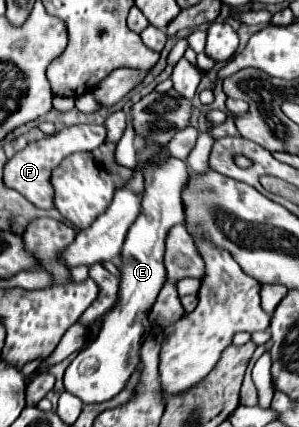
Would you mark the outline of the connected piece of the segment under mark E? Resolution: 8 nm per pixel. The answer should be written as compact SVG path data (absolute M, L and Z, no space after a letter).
M150 140L140 142L136 148L136 164L144 174L144 198L142 210L136 222L130 226L122 252L120 252L120 288L118 302L112 310L102 314L96 336L84 350L70 362L64 374L64 386L70 394L78 396L82 404L100 404L112 400L120 390L126 388L130 376L142 366L140 346L150 334L148 312L156 302L158 292L166 280L164 268L164 238L174 224L184 222L182 190L188 182L186 162L174 156L162 156L164 146L152 144Z

